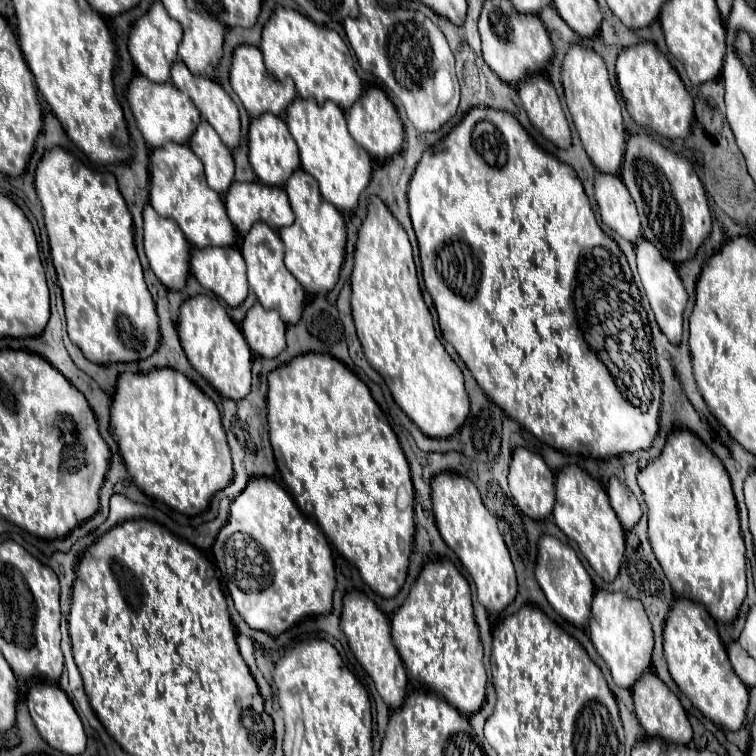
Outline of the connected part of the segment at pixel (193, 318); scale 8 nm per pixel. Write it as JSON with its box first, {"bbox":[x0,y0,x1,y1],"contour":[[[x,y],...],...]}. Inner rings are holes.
{"bbox":[178,295,252,399],"contour":[[[196,295],[182,303],[178,317],[178,335],[182,349],[192,363],[192,367],[222,395],[228,399],[244,399],[250,391],[250,365],[252,351],[238,329],[238,325],[228,317],[218,299],[208,295]]]}

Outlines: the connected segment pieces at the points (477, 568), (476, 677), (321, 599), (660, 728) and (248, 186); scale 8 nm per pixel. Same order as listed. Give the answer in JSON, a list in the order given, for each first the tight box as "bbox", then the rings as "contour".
[{"bbox":[432,473,516,611],"contour":[[[438,473],[432,477],[432,505],[436,527],[446,545],[458,555],[464,569],[476,583],[478,601],[490,611],[504,611],[516,597],[516,573],[506,543],[498,531],[496,517],[484,507],[476,485],[456,473]]]},{"bbox":[392,557,486,715],"contour":[[[444,557],[426,561],[406,601],[392,615],[392,641],[408,669],[462,715],[476,713],[486,697],[482,645],[472,609],[472,591],[466,577]]]},{"bbox":[212,477,336,635],"contour":[[[252,477],[248,481],[246,489],[232,501],[228,523],[220,529],[212,551],[218,569],[226,579],[226,587],[234,599],[236,611],[252,629],[280,635],[302,617],[330,613],[332,593],[336,587],[330,543],[320,531],[320,525],[306,517],[292,495],[276,481],[268,477]]]},{"bbox":[632,671,692,745],"contour":[[[646,671],[636,681],[636,685],[632,687],[632,695],[634,695],[634,707],[636,707],[634,713],[648,735],[652,735],[652,737],[660,735],[662,739],[668,739],[668,741],[680,743],[680,745],[686,745],[692,741],[692,727],[690,727],[690,721],[686,717],[686,711],[684,711],[680,699],[662,683],[662,679],[654,671]]]},{"bbox":[226,183,292,235],"contour":[[[232,183],[226,193],[226,211],[240,235],[248,233],[252,223],[264,221],[272,229],[292,225],[292,209],[288,207],[288,195],[284,189],[260,185],[260,183]]]}]

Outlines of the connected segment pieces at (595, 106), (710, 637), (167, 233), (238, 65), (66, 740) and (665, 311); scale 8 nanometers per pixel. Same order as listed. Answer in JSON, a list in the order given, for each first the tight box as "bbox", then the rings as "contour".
[{"bbox":[562,43,626,173],"contour":[[[574,43],[562,63],[562,85],[568,111],[594,167],[604,173],[618,173],[626,145],[626,129],[622,125],[620,103],[608,79],[602,57],[594,49]]]},{"bbox":[664,599,748,731],"contour":[[[676,599],[664,627],[664,657],[680,691],[712,723],[738,731],[746,717],[748,687],[734,673],[710,613],[690,599]]]},{"bbox":[144,205,190,289],"contour":[[[150,205],[144,207],[144,251],[150,261],[154,275],[168,287],[168,289],[182,289],[186,275],[188,275],[188,251],[190,243],[186,241],[180,227],[176,227],[174,219],[158,215]]]},{"bbox":[230,45,296,117],"contour":[[[238,45],[234,49],[232,67],[230,67],[230,85],[232,85],[234,93],[240,97],[244,109],[252,117],[258,117],[262,113],[282,115],[286,111],[288,103],[292,103],[292,99],[296,97],[296,87],[294,87],[292,79],[280,81],[272,73],[268,73],[268,69],[264,67],[264,61],[262,61],[262,53],[254,45]]]},{"bbox":[26,683,86,755],"contour":[[[36,683],[34,687],[30,687],[26,701],[28,701],[30,715],[34,719],[34,725],[48,745],[52,745],[54,749],[68,753],[68,755],[84,753],[86,733],[84,733],[82,721],[74,709],[74,705],[70,703],[68,695],[58,687],[58,683]]]},{"bbox":[634,237,686,343],"contour":[[[640,237],[636,241],[634,249],[636,249],[636,259],[638,259],[638,273],[640,273],[644,291],[648,295],[650,307],[656,315],[656,321],[658,321],[662,333],[670,339],[670,343],[680,343],[680,339],[682,339],[682,313],[686,307],[686,289],[682,285],[682,279],[680,279],[676,267],[668,259],[664,259],[660,255],[660,251],[656,251],[656,247],[652,247],[652,243],[646,241],[644,237]]]}]

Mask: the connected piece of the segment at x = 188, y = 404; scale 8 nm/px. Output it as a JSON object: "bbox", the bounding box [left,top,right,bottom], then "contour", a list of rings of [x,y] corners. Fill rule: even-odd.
{"bbox":[110,367,234,515],"contour":[[[170,367],[152,369],[148,373],[122,373],[118,377],[110,409],[110,431],[134,483],[148,497],[160,499],[184,515],[202,513],[212,495],[224,489],[234,475],[218,407],[186,375],[180,375]]]}

